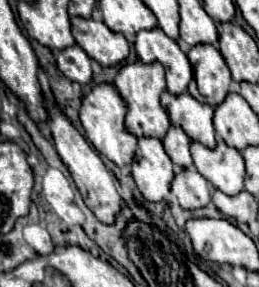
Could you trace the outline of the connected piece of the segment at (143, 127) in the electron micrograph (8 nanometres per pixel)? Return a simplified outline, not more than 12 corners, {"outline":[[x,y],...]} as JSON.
{"outline":[[160,62],[124,64],[114,86],[128,102],[126,130],[162,138],[170,118]]}

